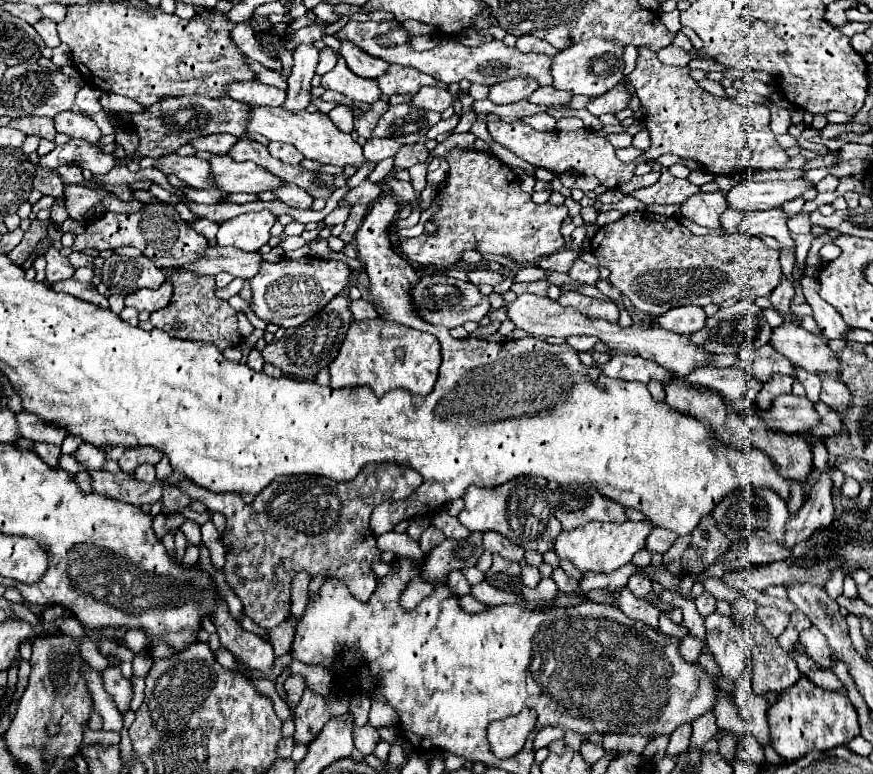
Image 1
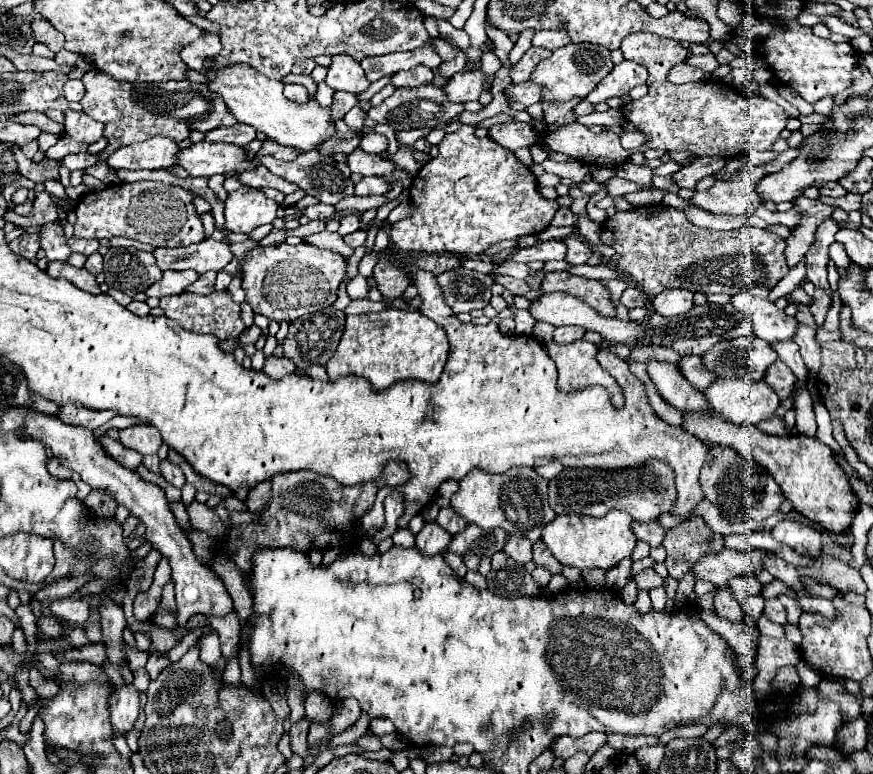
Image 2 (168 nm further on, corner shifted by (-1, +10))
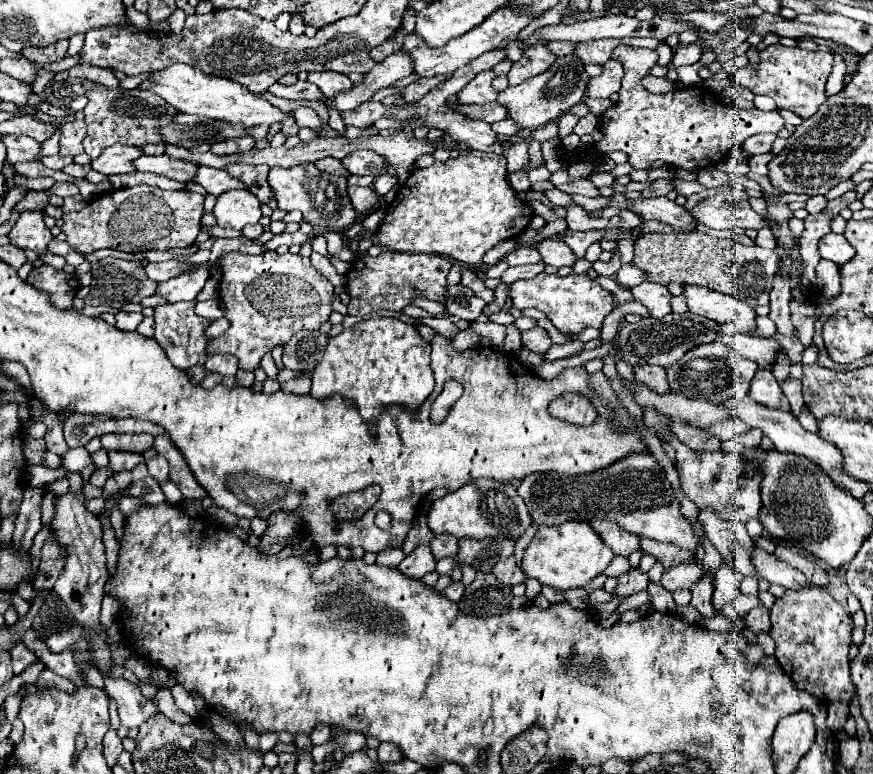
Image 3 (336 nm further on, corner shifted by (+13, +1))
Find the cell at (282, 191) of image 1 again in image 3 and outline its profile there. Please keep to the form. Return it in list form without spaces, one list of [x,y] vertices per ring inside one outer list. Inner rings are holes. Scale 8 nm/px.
[[[198,165],[198,171],[196,171],[196,177],[192,179],[192,183],[202,185],[202,187],[204,187],[208,193],[212,193],[212,195],[220,195],[220,193],[224,193],[224,191],[244,187],[242,181],[228,177],[226,171],[222,171],[222,169],[212,169],[212,167],[206,167],[206,165]]]

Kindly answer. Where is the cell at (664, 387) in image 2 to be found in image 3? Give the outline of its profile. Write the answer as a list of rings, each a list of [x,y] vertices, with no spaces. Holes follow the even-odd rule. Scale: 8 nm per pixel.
[[[672,421],[670,425],[672,425],[674,435],[676,435],[684,445],[688,445],[692,451],[696,451],[696,453],[704,453],[704,451],[716,453],[716,451],[722,451],[720,439],[708,435],[708,433],[702,431],[702,429],[692,427],[692,425],[686,425],[686,423],[682,423],[682,421]]]

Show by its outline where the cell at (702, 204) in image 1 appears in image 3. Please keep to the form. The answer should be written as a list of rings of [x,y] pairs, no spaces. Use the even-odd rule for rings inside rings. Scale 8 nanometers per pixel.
[[[724,189],[704,199],[692,209],[692,217],[710,229],[754,229],[760,231],[766,221],[750,207],[744,189]]]

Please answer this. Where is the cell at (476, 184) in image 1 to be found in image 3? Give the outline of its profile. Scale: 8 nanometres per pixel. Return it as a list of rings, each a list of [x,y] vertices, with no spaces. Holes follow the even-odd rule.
[[[470,151],[460,153],[456,159],[446,163],[434,163],[428,169],[416,169],[402,189],[398,189],[396,199],[388,205],[386,217],[376,233],[378,243],[390,251],[406,253],[436,253],[456,259],[466,265],[482,265],[482,257],[488,249],[504,239],[518,237],[532,219],[532,209],[528,203],[520,201],[506,179],[506,159],[496,153]]]

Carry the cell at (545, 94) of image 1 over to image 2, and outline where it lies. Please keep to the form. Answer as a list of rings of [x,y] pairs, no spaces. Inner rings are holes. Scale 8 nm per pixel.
[[[528,80],[528,82],[522,82],[522,84],[508,86],[506,94],[512,96],[510,106],[514,110],[526,110],[530,104],[538,102],[538,98],[542,96],[542,88],[538,88],[538,84],[534,84],[532,80]]]

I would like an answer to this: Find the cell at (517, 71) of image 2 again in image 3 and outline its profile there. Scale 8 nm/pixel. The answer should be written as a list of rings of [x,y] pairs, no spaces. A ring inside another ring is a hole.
[[[532,45],[524,51],[522,59],[516,61],[508,73],[510,85],[520,85],[526,79],[532,79],[552,67],[558,57],[546,49],[546,45]]]

